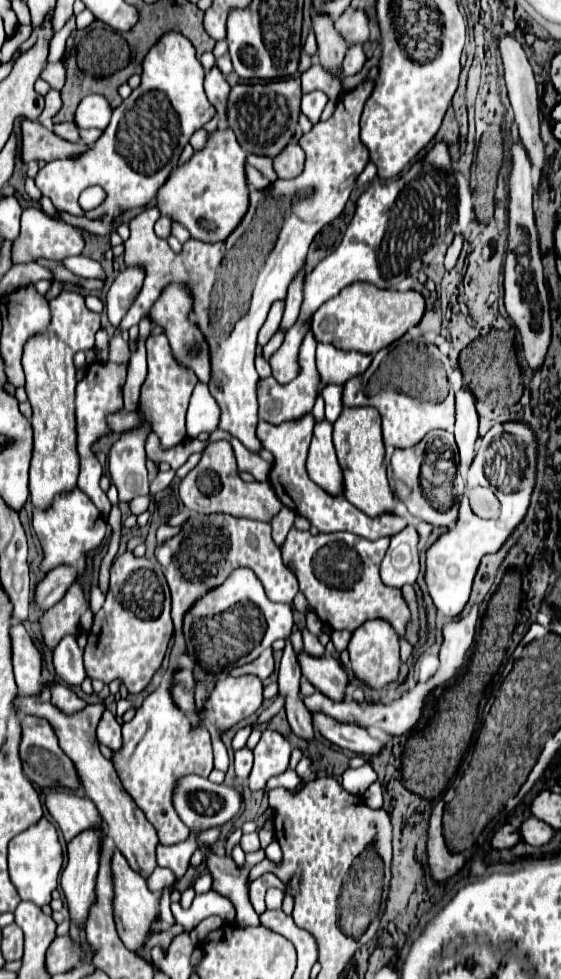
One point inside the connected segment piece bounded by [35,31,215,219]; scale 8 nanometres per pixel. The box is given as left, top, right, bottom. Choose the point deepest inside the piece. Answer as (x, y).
(135, 154)

